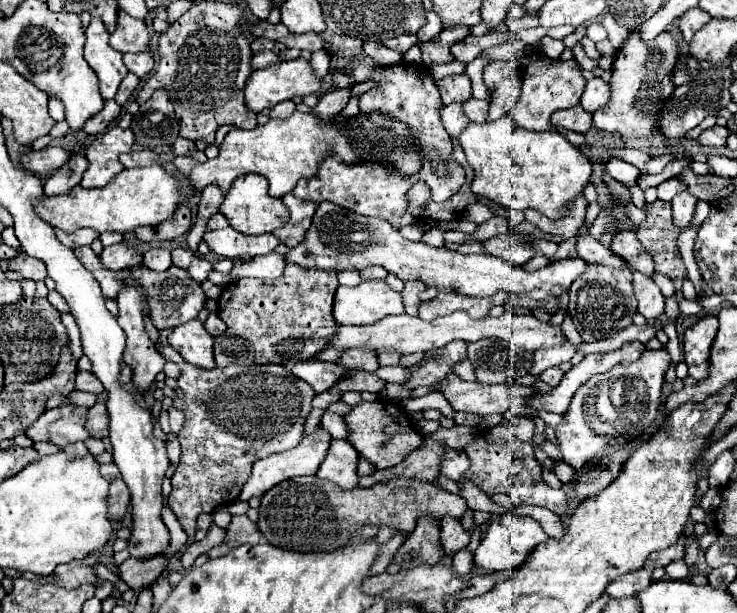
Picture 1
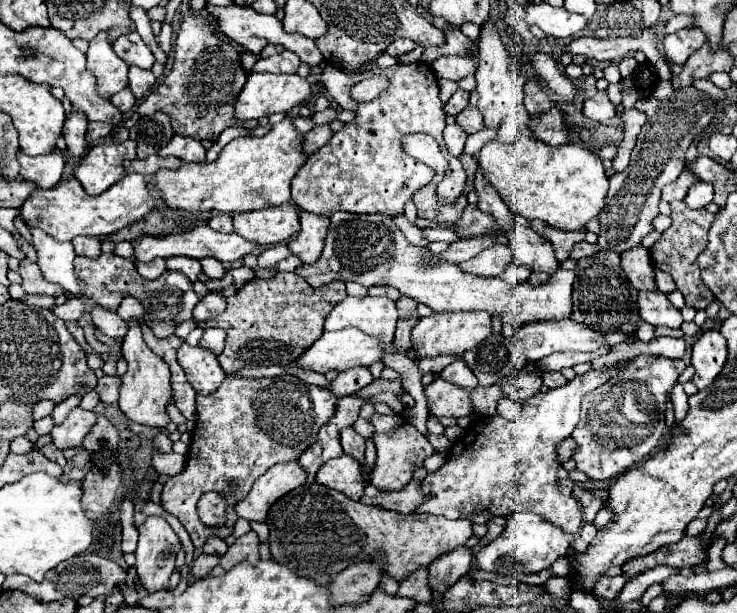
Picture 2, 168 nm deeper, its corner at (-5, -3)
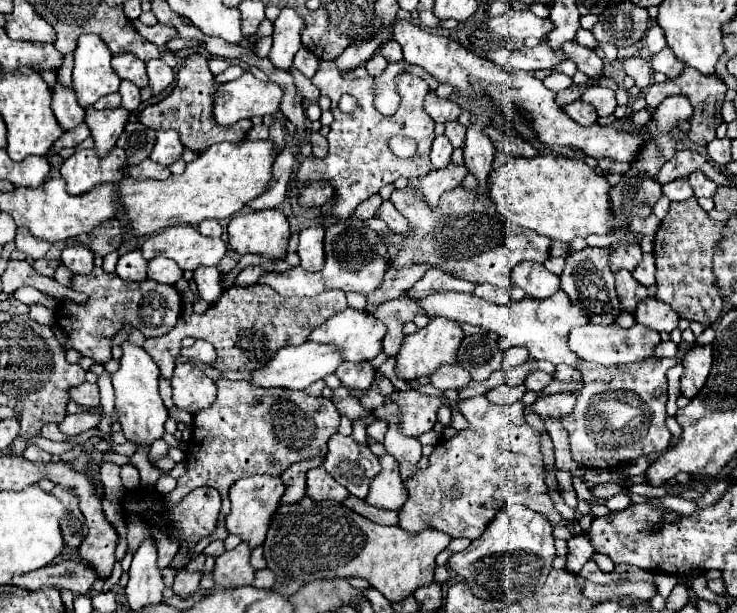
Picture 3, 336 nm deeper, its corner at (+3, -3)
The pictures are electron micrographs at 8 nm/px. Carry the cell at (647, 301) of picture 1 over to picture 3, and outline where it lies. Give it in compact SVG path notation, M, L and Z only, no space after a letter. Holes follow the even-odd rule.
M649 297L645 301L641 301L633 313L635 321L649 327L649 329L655 329L655 331L667 331L671 333L675 327L677 327L677 321L679 321L679 315L665 303Z

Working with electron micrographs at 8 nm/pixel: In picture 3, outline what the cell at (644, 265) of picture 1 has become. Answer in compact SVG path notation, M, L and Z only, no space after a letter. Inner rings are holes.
M627 269L617 271L617 275L615 275L615 287L617 287L617 295L621 299L623 311L629 311L629 313L633 313L633 309L637 307L639 301L643 301L645 297L649 297L647 287L643 287Z

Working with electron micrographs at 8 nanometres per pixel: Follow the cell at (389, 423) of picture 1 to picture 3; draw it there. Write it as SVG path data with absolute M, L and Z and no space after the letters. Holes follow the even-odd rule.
M383 455L379 457L379 463L381 463L381 471L371 479L367 501L369 505L399 511L407 499L407 489L399 477L397 461L391 455Z

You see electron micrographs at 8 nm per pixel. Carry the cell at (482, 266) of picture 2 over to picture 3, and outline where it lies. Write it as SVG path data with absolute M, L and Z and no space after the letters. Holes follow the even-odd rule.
M429 269L429 273L425 273L425 277L421 281L417 281L417 285L413 289L409 289L409 293L413 297L423 297L425 293L435 293L435 291L461 291L461 293L473 293L475 283L471 281L463 281L455 275L451 275L445 269Z

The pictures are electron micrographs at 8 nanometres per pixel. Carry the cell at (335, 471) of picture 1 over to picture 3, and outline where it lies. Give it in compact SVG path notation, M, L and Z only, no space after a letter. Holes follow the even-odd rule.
M315 467L307 471L307 495L319 501L343 501L349 497L349 491L343 485L339 485L323 467Z

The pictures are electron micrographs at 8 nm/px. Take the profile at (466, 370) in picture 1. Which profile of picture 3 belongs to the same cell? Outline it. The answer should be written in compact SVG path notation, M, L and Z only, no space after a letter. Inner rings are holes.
M457 363L441 365L439 369L433 371L433 377L431 377L431 385L437 387L439 391L447 391L447 389L459 391L459 389L465 389L469 383L471 383L469 373Z

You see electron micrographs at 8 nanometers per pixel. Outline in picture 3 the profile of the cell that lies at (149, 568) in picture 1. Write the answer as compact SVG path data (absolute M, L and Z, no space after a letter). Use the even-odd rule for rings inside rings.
M63 559L55 565L41 567L39 571L27 573L27 575L17 575L13 577L13 585L27 589L27 591L39 591L39 589L67 589L75 597L77 595L87 595L91 593L91 585L97 581L97 573L93 567L89 567L83 561L73 561L73 559Z

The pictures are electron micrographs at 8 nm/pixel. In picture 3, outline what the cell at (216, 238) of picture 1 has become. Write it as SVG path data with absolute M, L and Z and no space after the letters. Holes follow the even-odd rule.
M177 225L151 235L141 251L147 261L163 255L173 259L181 269L195 271L199 265L217 265L227 253L227 243L201 235L197 227Z

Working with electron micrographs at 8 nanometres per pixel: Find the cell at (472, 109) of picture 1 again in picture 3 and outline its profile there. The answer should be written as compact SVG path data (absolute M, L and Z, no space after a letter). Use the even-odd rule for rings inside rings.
M449 121L445 123L445 135L449 137L449 141L453 143L453 147L463 147L465 143L465 125L461 125L459 121Z

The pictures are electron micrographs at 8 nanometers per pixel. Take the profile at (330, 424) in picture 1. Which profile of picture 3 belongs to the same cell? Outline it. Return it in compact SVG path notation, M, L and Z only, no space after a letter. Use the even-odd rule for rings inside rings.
M335 433L329 443L327 459L323 467L341 483L351 495L365 499L369 493L369 481L381 471L379 459L367 445L355 443L351 437Z

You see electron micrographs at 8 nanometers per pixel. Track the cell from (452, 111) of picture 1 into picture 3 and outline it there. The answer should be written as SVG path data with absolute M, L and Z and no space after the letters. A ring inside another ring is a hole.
M437 135L431 147L431 159L435 169L443 169L451 161L451 153L453 153L453 145L449 143L449 139L445 135Z

